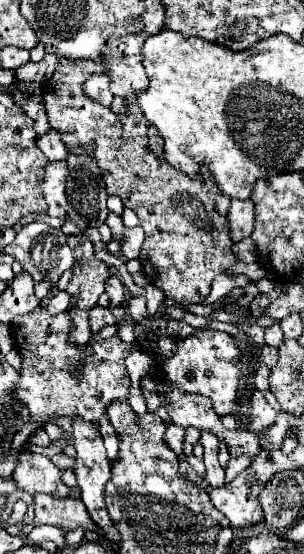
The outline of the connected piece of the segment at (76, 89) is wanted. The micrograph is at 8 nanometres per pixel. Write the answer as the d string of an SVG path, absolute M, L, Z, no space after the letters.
M60 59L54 75L42 85L48 121L54 129L62 133L62 141L66 145L82 147L94 143L98 137L116 139L116 133L122 131L118 115L114 115L108 107L102 107L100 103L94 103L94 99L84 95L84 79L90 79L94 73L106 73L106 67L92 59Z

